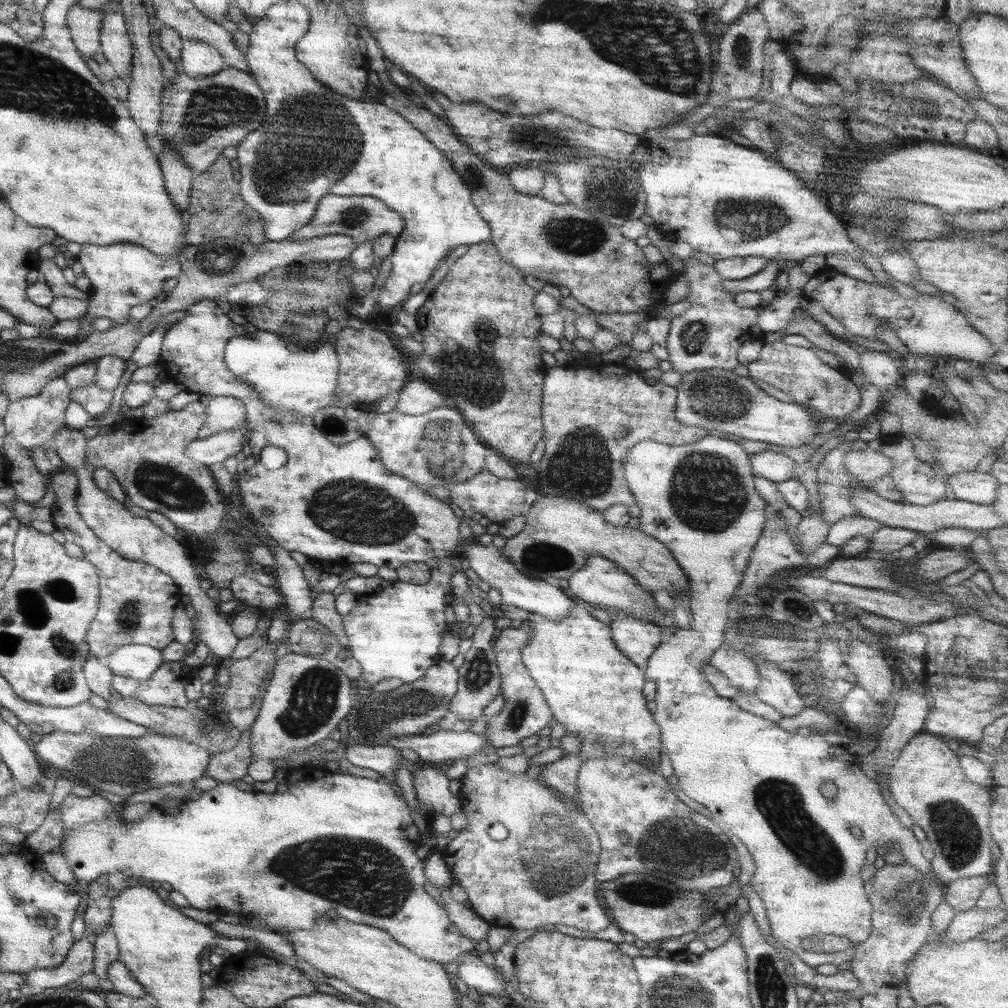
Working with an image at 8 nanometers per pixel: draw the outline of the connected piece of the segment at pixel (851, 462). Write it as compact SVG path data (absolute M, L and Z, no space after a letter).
M875 449L851 450L844 456L846 470L860 483L869 486L891 472L892 461Z

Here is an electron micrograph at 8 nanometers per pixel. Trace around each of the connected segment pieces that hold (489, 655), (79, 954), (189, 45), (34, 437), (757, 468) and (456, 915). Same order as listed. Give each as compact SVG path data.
M486 616L478 626L475 626L472 635L472 646L465 654L464 664L457 669L457 691L449 704L449 712L467 719L472 724L475 719L483 716L484 708L501 694L501 680L499 679L496 654L492 648L492 636L494 636L495 617Z
M86 938L75 941L70 947L64 962L56 968L35 968L26 974L22 974L25 978L24 986L19 989L22 990L23 994L40 994L46 990L46 988L59 988L71 987L72 983L76 978L80 978L83 974L93 972L93 944L90 943Z
M183 39L179 67L184 75L202 79L226 68L224 59L216 49L200 40Z
M64 377L51 380L38 396L21 398L16 402L9 402L3 423L6 434L24 450L29 452L39 446L55 451L55 434L61 426L65 426L65 414L71 403L71 390Z
M766 450L750 454L749 461L754 476L764 477L775 483L792 479L797 464L797 458L791 453Z
M444 887L441 890L441 896L449 919L464 937L476 941L477 944L482 938L485 938L490 928L489 923L480 918L472 909L468 909L464 904L456 901L452 897L449 887Z

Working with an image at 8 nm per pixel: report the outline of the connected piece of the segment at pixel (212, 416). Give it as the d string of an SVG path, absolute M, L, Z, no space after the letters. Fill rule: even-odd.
M215 396L206 407L206 420L197 434L198 439L217 432L234 430L245 422L245 406L241 400L229 396Z

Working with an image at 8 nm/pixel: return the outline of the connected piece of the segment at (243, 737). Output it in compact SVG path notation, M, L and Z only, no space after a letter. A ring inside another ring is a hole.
M245 730L240 735L236 745L230 750L216 753L209 758L205 776L219 783L230 784L241 780L247 775L247 768L252 758L251 730Z

